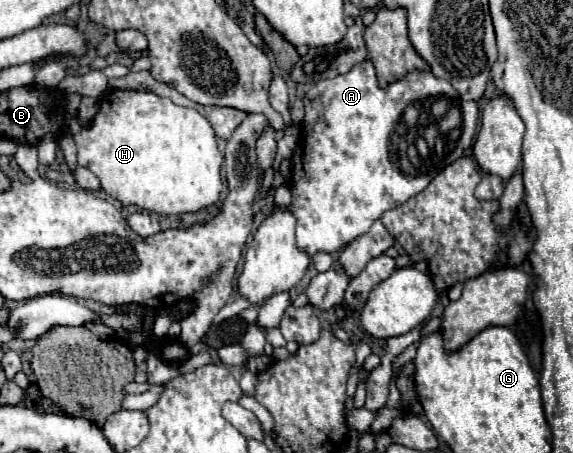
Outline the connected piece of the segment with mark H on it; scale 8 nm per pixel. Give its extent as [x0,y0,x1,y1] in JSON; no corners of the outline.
[74,90,222,214]

